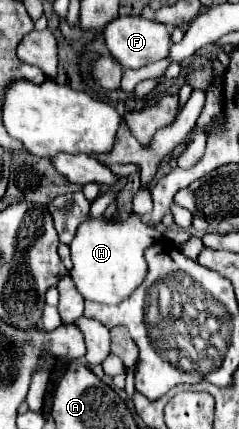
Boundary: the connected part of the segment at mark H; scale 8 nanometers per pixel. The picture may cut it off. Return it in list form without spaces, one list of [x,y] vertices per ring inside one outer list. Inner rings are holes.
[[[130,215],[128,221],[120,223],[106,219],[84,221],[78,227],[74,241],[70,243],[72,263],[74,263],[70,277],[74,279],[78,293],[82,293],[86,301],[94,303],[106,303],[106,305],[122,303],[144,281],[146,277],[144,251],[158,239],[162,239],[162,233],[142,223],[136,215]]]

